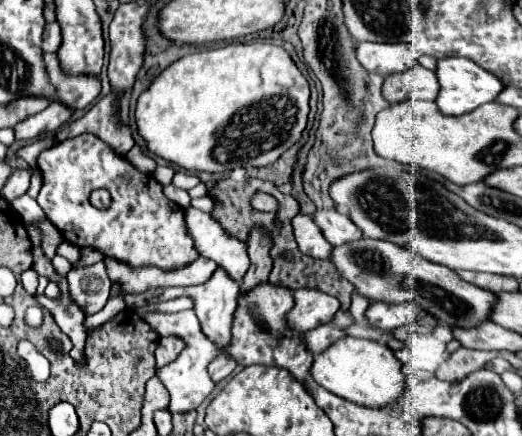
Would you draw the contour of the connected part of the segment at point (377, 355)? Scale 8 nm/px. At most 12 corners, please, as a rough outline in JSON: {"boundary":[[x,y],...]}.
{"boundary":[[341,337],[315,353],[311,377],[365,407],[405,393],[385,343]]}

